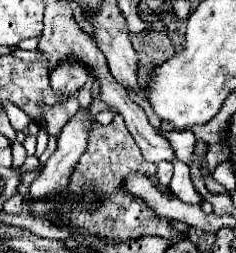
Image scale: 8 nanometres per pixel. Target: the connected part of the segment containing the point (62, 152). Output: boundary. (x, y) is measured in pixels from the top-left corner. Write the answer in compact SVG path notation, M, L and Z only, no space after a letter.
M80 110L74 118L66 122L58 136L58 148L44 164L44 170L30 186L30 200L50 200L68 188L68 180L78 164L80 156L88 144L88 130L90 130L92 116L88 110Z

